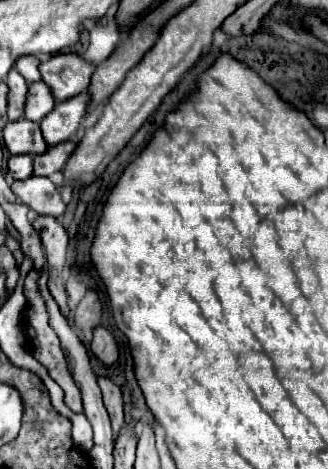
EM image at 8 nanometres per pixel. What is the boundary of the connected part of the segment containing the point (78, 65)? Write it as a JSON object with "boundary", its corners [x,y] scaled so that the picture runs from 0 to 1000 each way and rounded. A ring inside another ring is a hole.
{"boundary":[[[204,111],[155,119],[143,132],[119,141],[119,149],[131,175],[149,179],[168,213],[204,213],[271,188],[290,136],[265,132],[253,119],[229,111]]]}

